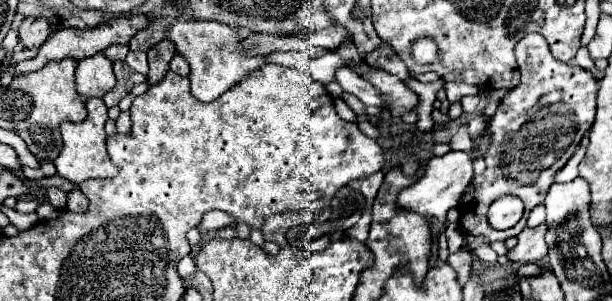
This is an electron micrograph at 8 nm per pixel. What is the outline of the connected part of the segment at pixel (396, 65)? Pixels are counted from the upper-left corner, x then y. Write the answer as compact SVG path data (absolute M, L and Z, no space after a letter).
M383 43L381 49L367 55L367 65L373 65L373 69L385 69L387 73L393 73L395 77L399 77L401 81L407 83L407 77L409 77L407 67L387 43Z

